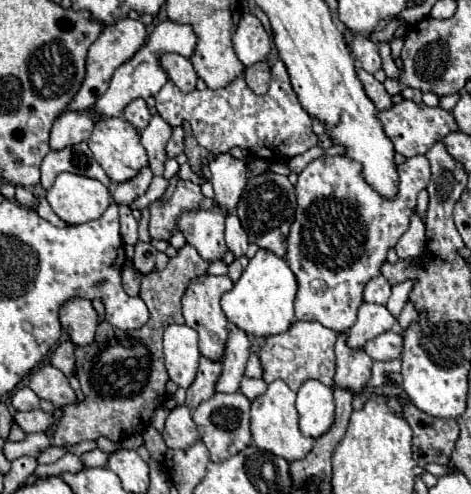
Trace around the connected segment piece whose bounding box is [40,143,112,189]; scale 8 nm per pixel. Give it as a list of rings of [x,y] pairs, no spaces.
[[[86,143],[72,145],[72,147],[62,149],[62,151],[50,151],[42,161],[42,181],[40,181],[42,187],[50,189],[56,175],[62,173],[62,171],[98,179],[106,187],[112,185],[112,181],[106,177],[104,169],[96,163],[96,159],[94,159],[94,155],[92,155],[92,151],[88,149]]]

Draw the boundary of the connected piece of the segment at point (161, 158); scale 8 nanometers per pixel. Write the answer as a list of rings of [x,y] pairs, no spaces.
[[[154,115],[148,127],[142,131],[142,145],[148,153],[150,169],[154,171],[154,175],[162,175],[164,171],[164,161],[168,159],[164,147],[170,135],[172,135],[172,127],[160,115]]]

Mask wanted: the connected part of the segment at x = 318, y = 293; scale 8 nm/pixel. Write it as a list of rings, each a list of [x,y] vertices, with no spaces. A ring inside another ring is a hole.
[[[324,155],[308,163],[308,167],[298,175],[296,183],[296,215],[288,233],[286,263],[296,275],[298,293],[296,293],[296,319],[298,321],[318,321],[324,327],[340,333],[348,331],[356,323],[356,311],[362,303],[364,285],[380,275],[382,265],[386,263],[388,251],[398,243],[398,239],[408,231],[410,219],[416,209],[416,197],[430,182],[430,164],[426,155],[410,157],[404,165],[398,165],[400,175],[400,193],[394,201],[384,201],[370,185],[360,177],[360,165],[342,155]]]

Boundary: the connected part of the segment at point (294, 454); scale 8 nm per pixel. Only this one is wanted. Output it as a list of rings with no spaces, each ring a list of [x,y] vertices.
[[[280,379],[272,381],[266,393],[260,395],[256,401],[252,401],[252,441],[254,445],[276,457],[284,457],[286,461],[304,459],[314,443],[312,437],[306,437],[300,431],[298,411],[294,407],[294,401],[296,401],[296,393]]]

